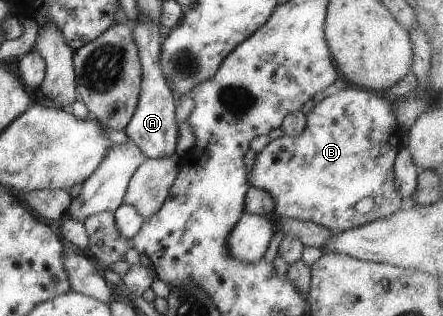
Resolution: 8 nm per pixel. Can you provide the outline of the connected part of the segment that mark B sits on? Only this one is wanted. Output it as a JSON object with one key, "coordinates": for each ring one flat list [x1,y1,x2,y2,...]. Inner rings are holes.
{"coordinates":[[345,88,318,100,306,114,306,126,298,136,282,135,268,141,256,154,253,167,247,172,247,183,270,194,274,201,273,212,278,217,310,221,334,233,392,214,403,207,403,200,398,196,393,179,393,162,400,149,402,134,392,112,390,99,386,95,375,96,366,90],[361,198,372,198,374,201,372,209,364,215,353,208]]}

